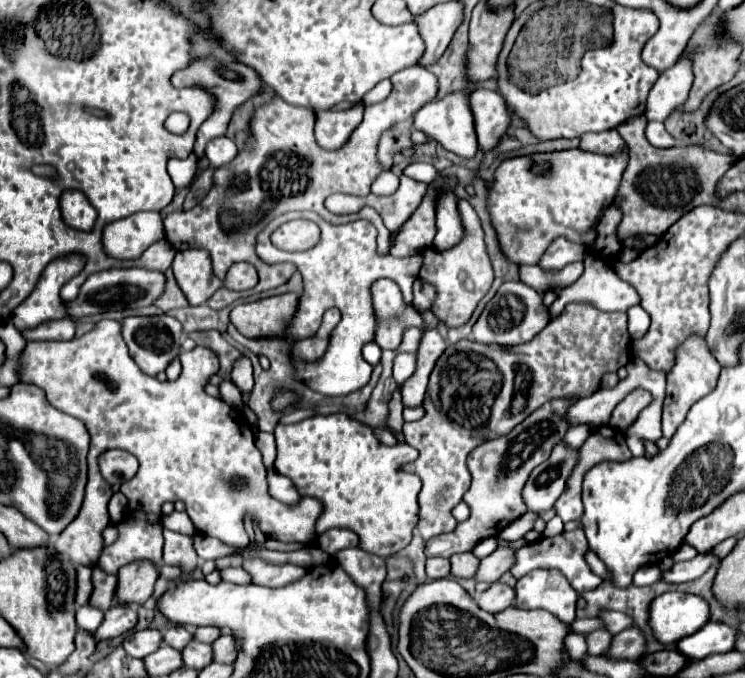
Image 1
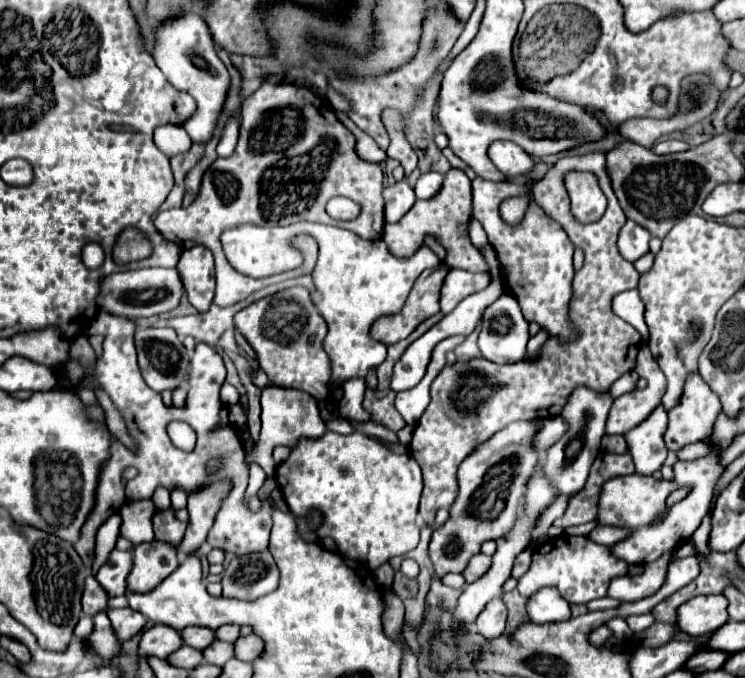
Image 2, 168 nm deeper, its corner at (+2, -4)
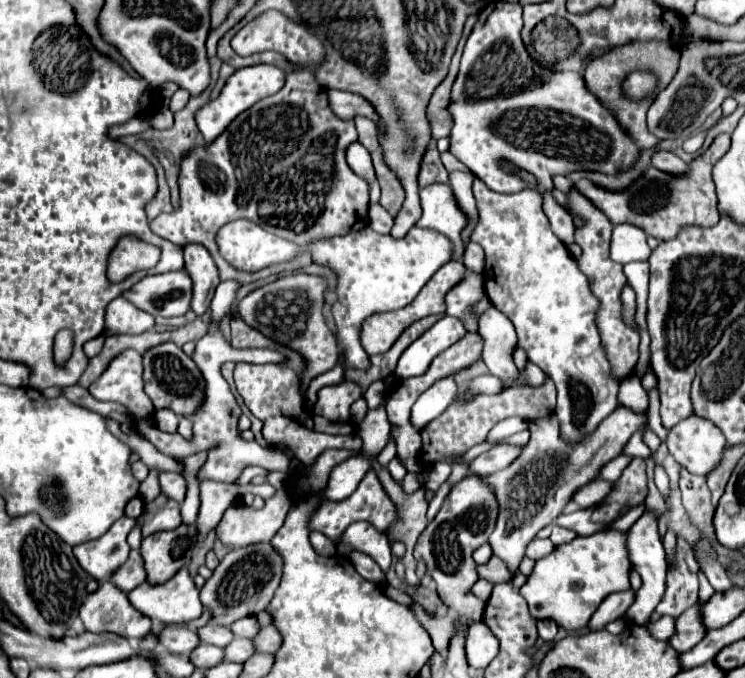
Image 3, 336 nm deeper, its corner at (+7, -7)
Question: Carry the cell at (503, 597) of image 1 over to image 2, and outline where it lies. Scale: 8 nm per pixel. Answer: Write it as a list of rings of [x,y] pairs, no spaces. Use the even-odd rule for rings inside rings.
[[[497,598],[497,602],[491,602],[489,608],[485,608],[477,616],[475,628],[483,638],[493,640],[493,638],[499,638],[503,634],[505,620],[507,620],[507,606],[501,598]]]

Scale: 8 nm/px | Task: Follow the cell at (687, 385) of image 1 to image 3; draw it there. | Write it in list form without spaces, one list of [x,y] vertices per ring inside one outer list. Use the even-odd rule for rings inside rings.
[[[692,413],[692,417],[680,421],[676,429],[668,429],[666,445],[678,465],[686,467],[694,475],[706,477],[718,467],[726,441],[716,425]]]

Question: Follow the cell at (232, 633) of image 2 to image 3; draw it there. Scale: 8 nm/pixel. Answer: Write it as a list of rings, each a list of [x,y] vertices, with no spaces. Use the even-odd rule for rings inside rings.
[[[244,617],[244,619],[236,621],[236,623],[232,623],[230,629],[232,629],[234,637],[248,637],[248,639],[252,639],[258,633],[258,623],[256,623],[254,617]]]

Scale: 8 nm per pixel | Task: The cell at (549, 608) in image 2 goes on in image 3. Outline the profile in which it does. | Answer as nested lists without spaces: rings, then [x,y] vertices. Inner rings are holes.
[[[538,621],[536,627],[538,627],[538,635],[540,635],[544,641],[554,641],[554,639],[556,639],[558,625],[556,625],[554,621]]]

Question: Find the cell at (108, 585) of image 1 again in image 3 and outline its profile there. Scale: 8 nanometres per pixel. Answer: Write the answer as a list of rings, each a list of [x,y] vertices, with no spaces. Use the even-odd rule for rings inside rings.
[[[130,551],[130,557],[124,565],[120,565],[120,569],[116,569],[116,573],[112,573],[112,577],[108,577],[110,583],[114,583],[118,589],[122,591],[130,591],[136,585],[144,583],[146,573],[144,573],[144,563],[138,551]]]

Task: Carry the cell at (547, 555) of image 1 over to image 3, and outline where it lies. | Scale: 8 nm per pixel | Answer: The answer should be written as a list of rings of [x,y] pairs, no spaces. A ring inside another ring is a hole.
[[[600,531],[588,537],[576,537],[536,561],[532,575],[520,587],[520,595],[526,599],[534,619],[552,619],[564,629],[576,631],[588,625],[604,597],[630,589],[630,567],[626,535],[622,531]]]

